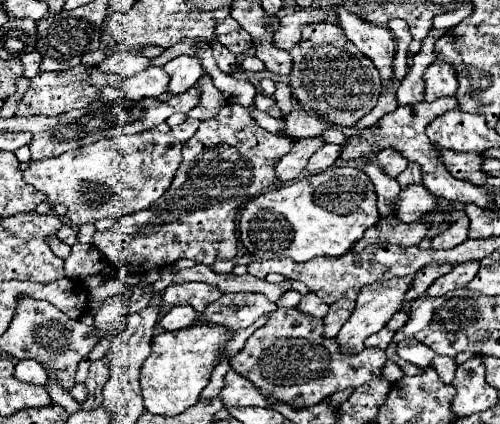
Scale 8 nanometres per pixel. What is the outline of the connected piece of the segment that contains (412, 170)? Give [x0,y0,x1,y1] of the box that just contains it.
[397,164,421,188]

